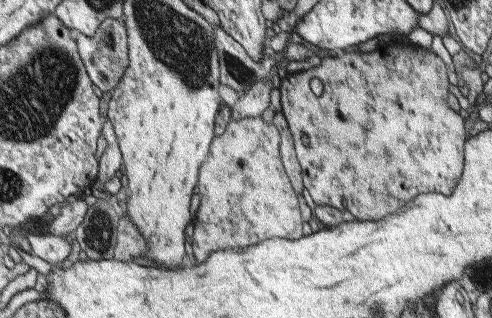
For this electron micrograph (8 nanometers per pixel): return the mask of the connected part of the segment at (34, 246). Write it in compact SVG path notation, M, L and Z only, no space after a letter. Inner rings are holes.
M49 232L37 235L28 234L31 252L43 258L51 265L60 265L72 253L72 244L65 236L57 236Z

